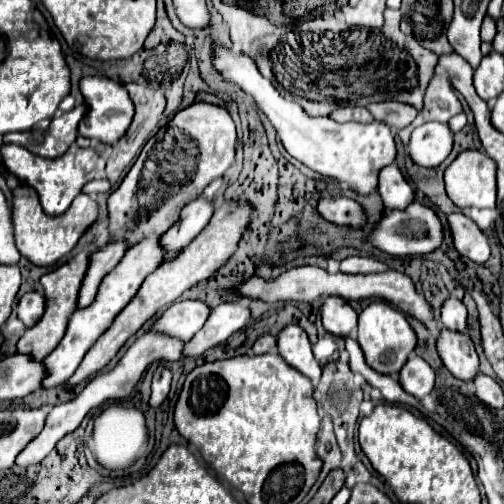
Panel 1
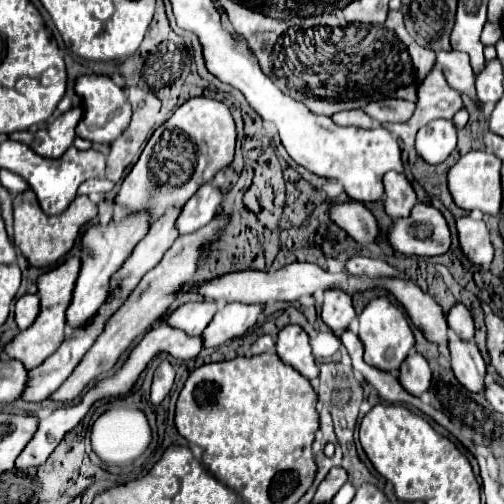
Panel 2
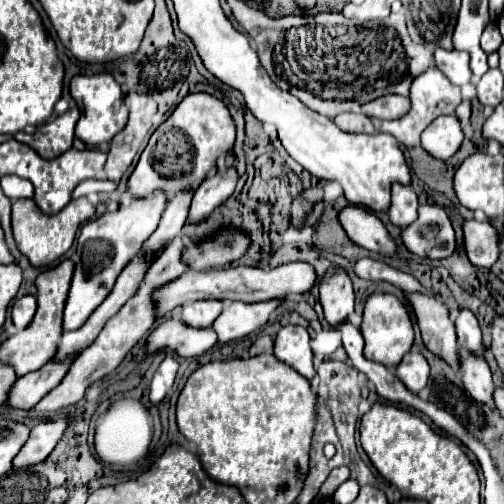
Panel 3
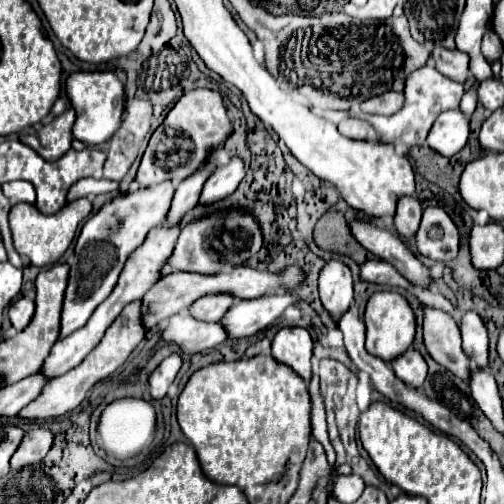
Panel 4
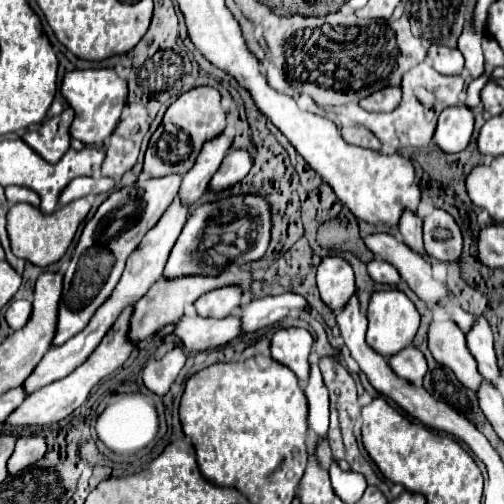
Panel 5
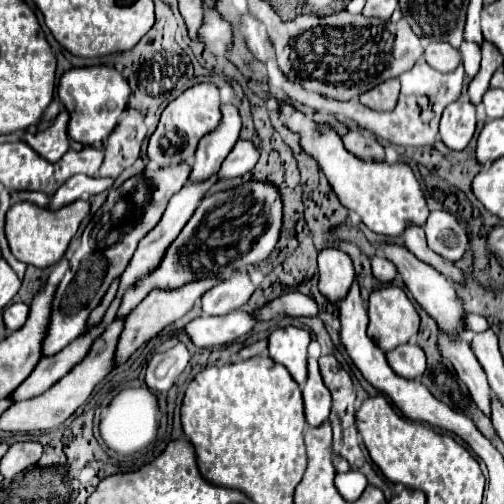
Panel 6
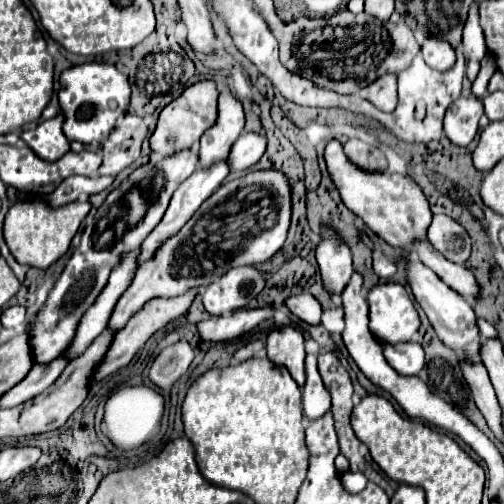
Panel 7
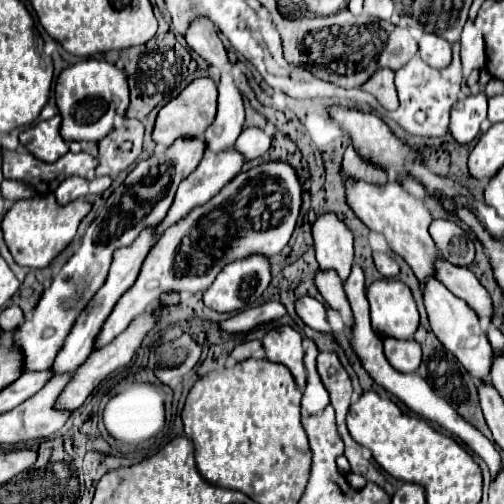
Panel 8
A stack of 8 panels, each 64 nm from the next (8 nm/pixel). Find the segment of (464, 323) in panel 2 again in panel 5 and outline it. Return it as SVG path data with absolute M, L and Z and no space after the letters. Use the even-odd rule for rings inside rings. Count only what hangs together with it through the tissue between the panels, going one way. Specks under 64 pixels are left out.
M476 316L474 326L466 332L466 346L470 354L476 358L478 372L488 382L494 384L498 378L498 364L496 364L494 344L492 344L492 330L484 316Z

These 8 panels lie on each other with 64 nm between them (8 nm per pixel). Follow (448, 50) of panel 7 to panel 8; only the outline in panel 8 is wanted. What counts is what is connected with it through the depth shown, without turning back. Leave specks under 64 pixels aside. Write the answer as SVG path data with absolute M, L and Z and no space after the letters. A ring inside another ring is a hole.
M424 34L420 38L418 46L420 46L420 50L418 50L420 58L428 66L432 66L432 68L442 70L442 68L446 68L452 62L452 48L450 48L450 44L444 42L444 40L440 40L438 36Z

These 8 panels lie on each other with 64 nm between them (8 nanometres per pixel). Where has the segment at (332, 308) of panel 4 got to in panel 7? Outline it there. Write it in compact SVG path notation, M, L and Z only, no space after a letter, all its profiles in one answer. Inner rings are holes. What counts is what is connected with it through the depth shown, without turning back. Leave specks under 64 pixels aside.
M322 228L322 240L316 248L316 260L320 264L322 284L330 296L342 294L346 284L350 282L352 270L352 254L346 244L338 238L338 234L330 228Z

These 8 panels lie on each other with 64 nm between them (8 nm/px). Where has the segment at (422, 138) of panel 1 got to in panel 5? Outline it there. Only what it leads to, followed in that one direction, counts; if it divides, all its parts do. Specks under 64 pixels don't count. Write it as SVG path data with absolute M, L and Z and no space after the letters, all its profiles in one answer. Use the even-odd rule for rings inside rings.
M464 104L442 110L432 142L446 154L462 152L472 136L474 112Z

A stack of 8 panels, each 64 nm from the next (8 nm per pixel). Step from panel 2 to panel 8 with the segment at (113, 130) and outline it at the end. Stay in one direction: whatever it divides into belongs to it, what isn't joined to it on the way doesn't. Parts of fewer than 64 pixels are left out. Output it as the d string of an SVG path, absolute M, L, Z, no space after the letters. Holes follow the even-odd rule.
M84 60L66 68L56 80L56 104L62 116L62 138L66 142L100 142L114 124L116 110L128 108L126 76L106 60Z

